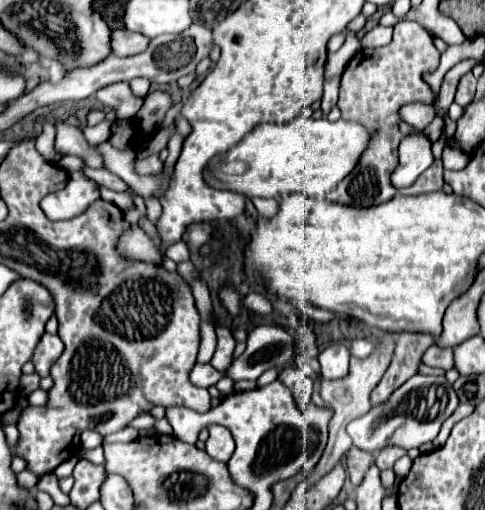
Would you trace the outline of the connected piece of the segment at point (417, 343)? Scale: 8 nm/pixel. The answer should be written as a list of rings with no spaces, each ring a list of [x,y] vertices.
[[[400,333],[396,341],[396,349],[392,355],[392,363],[386,369],[382,381],[372,391],[372,405],[386,401],[402,383],[406,383],[412,375],[418,373],[424,351],[434,343],[432,335],[424,333]]]

